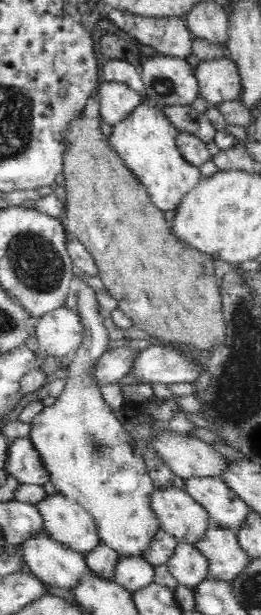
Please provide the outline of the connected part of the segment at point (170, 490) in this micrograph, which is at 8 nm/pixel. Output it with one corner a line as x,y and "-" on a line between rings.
173,486
154,488
150,494
150,509
158,517
161,530
174,536
177,542
194,545
212,524
202,505
184,489

